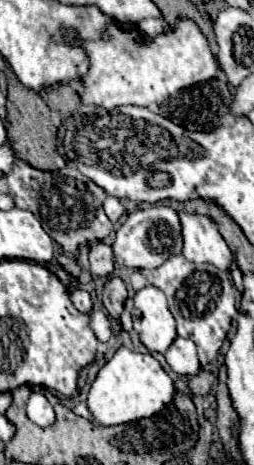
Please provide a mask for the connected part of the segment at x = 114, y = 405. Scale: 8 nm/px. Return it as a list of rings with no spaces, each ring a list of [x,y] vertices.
[[[119,348],[115,356],[103,364],[97,378],[93,380],[87,396],[87,408],[97,424],[115,426],[115,424],[149,418],[161,412],[163,406],[171,404],[173,394],[175,394],[173,380],[167,376],[167,372],[163,372],[161,364],[151,354]]]

